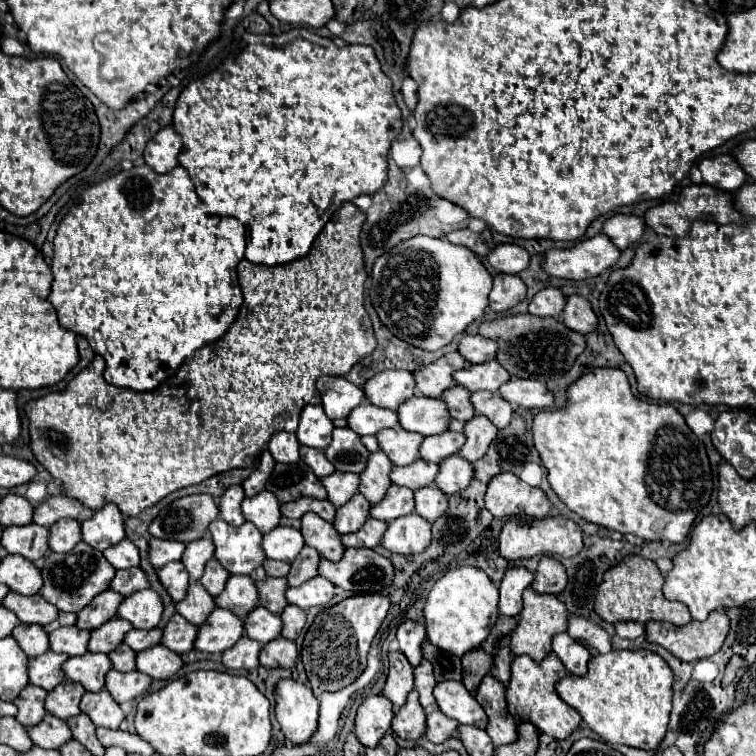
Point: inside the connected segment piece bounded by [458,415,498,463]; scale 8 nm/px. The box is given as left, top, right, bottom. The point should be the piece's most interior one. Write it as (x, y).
(479, 432)

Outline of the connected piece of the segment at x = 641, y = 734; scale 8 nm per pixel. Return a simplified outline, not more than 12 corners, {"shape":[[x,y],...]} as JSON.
{"shape":[[610,651],[556,693],[606,743],[658,749],[672,669]]}

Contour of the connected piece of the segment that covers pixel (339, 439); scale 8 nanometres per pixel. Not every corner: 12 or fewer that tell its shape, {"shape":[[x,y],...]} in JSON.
{"shape":[[348,427],[324,449],[336,471],[360,473],[370,451]]}

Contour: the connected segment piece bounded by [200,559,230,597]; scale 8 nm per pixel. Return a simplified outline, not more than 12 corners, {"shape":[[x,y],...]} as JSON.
{"shape":[[216,559],[206,563],[200,577],[214,597],[222,591],[228,575]]}

